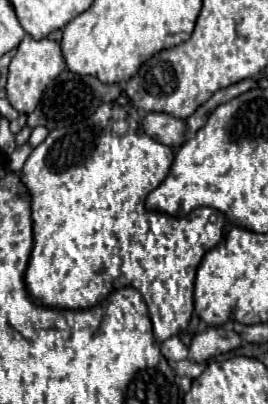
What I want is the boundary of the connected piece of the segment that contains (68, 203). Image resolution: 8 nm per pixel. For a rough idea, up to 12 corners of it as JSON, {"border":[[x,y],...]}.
{"border":[[132,104],[50,130],[22,168],[34,302],[132,286],[184,332],[226,216],[148,210],[172,148]]}

